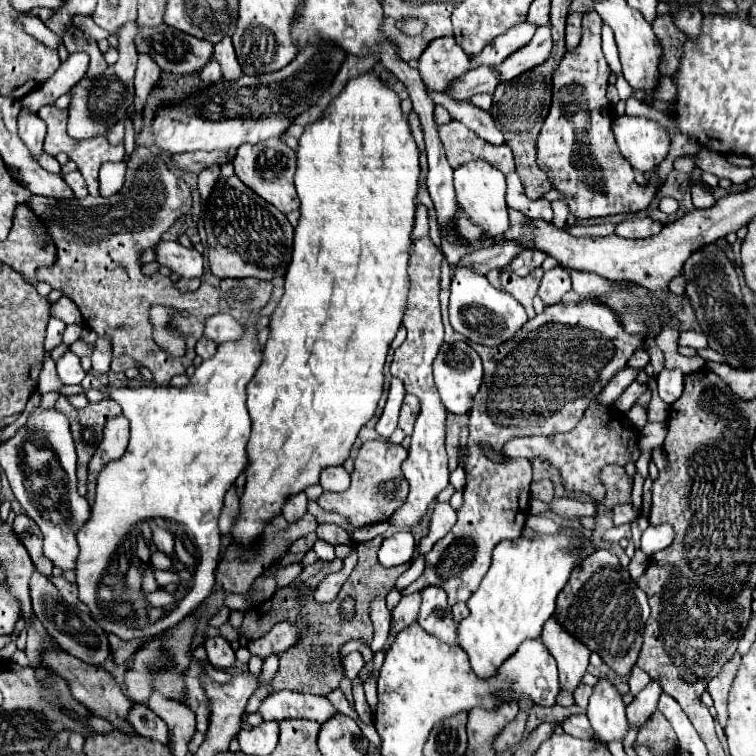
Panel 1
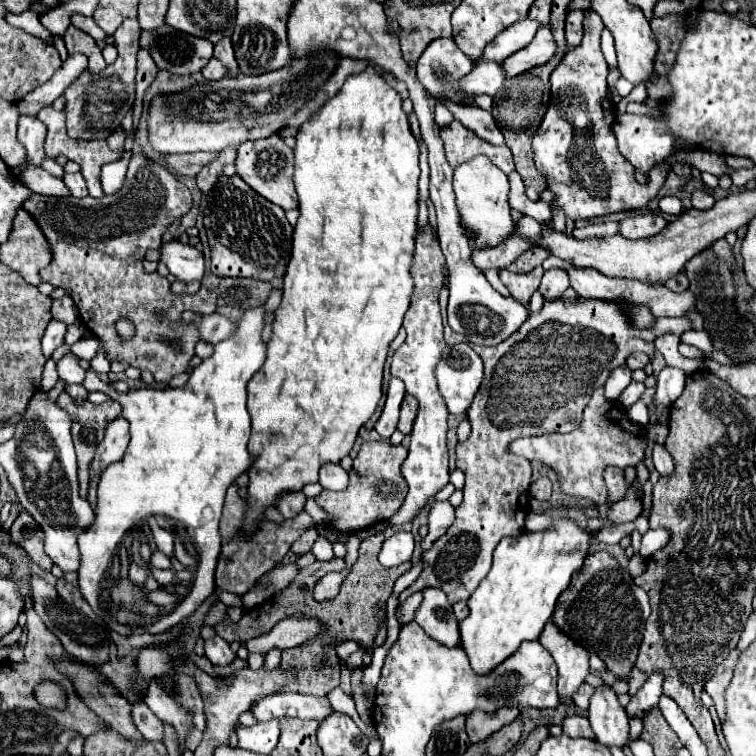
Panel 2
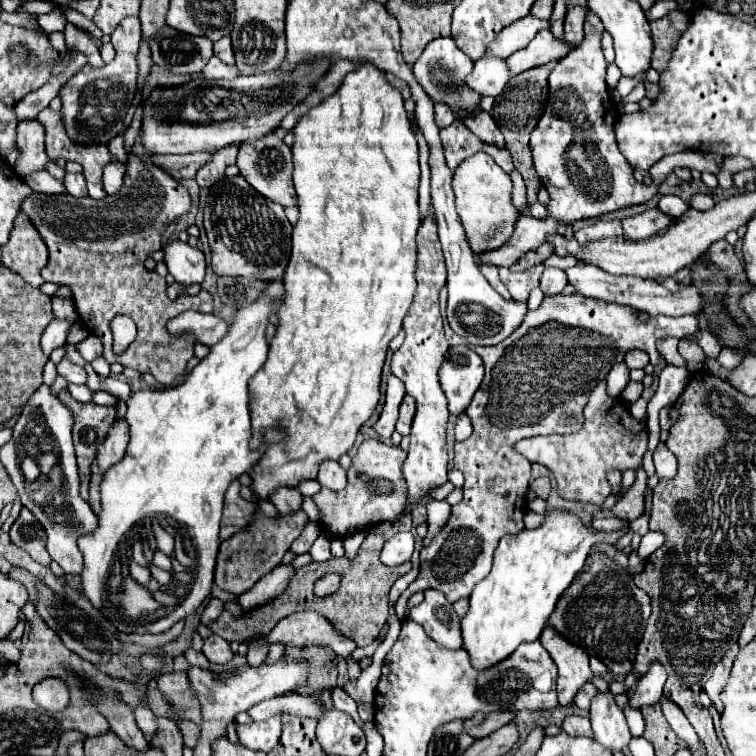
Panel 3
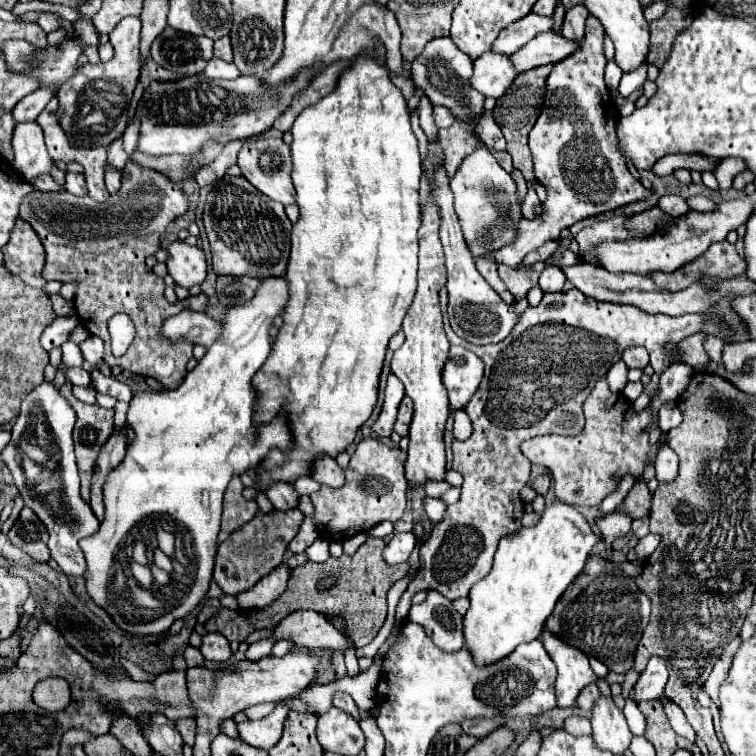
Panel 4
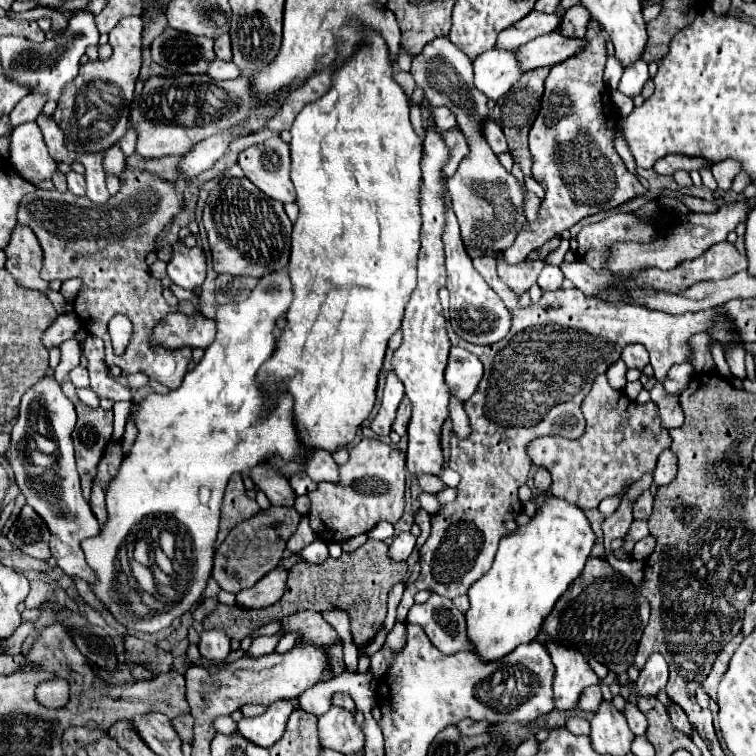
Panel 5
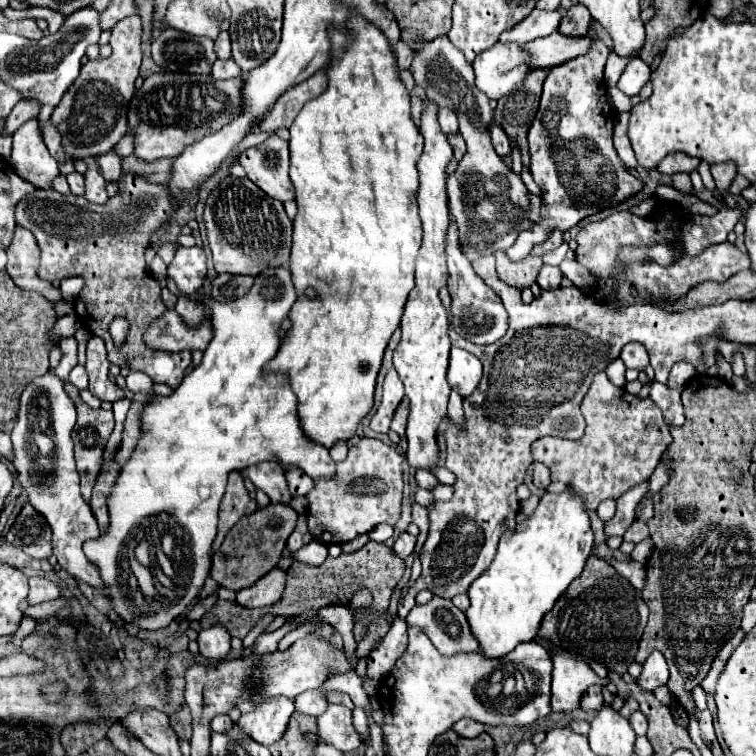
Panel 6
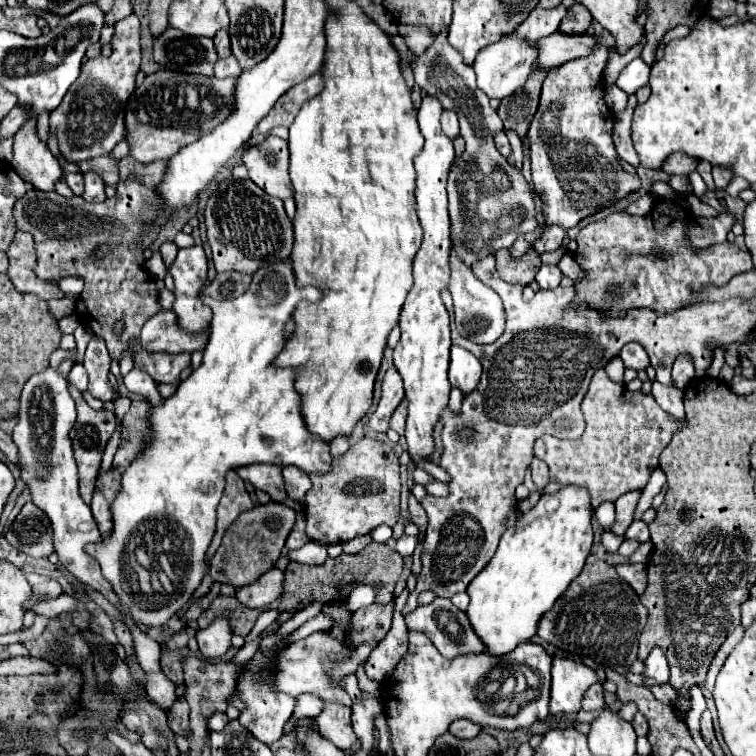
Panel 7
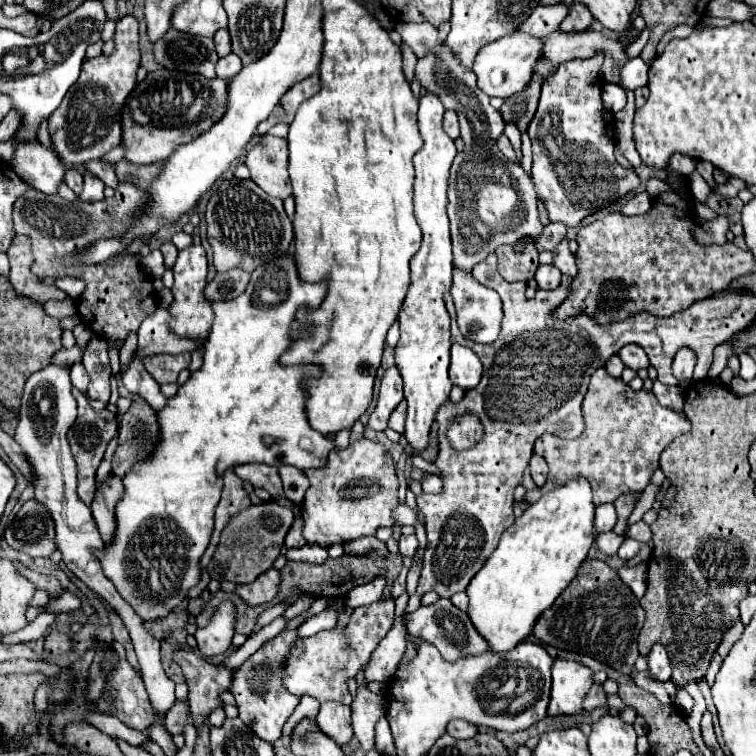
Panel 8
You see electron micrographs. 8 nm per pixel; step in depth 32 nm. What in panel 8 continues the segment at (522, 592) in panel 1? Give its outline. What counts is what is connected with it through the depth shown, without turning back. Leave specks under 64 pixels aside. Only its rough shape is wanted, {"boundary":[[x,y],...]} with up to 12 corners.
{"boundary":[[586,480],[546,492],[466,588],[492,652],[532,634],[594,542]]}

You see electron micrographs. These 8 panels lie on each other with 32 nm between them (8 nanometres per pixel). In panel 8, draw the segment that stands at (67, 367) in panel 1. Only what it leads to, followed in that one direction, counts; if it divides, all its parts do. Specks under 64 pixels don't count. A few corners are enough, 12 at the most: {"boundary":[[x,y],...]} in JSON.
{"boundary":[[82,364],[70,368],[72,386],[80,392],[86,392],[88,374]]}

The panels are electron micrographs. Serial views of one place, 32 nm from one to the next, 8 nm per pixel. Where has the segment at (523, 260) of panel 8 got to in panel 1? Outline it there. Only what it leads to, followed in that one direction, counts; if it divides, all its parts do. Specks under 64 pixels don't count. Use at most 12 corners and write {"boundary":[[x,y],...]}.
{"boundary":[[542,268],[520,278],[502,272],[500,284],[526,308],[528,318],[536,316],[536,296]]}

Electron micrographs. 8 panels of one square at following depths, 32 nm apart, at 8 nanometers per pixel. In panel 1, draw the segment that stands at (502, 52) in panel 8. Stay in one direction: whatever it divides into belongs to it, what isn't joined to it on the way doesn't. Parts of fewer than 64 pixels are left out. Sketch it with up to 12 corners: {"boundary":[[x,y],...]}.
{"boundary":[[474,68],[456,78],[448,96],[470,100],[500,84],[494,68]]}

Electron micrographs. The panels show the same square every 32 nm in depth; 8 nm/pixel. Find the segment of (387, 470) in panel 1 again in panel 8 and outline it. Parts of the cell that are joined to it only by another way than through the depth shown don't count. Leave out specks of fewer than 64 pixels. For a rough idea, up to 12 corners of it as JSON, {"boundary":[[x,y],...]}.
{"boundary":[[362,438],[308,470],[304,538],[394,526],[392,454]]}

